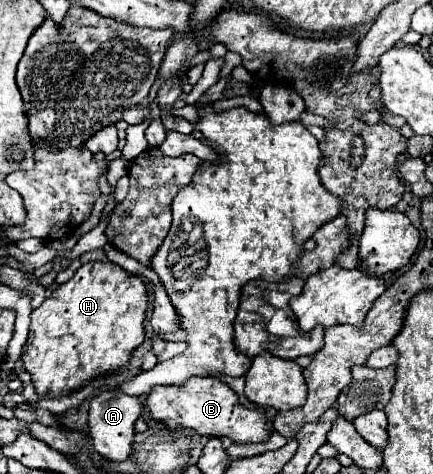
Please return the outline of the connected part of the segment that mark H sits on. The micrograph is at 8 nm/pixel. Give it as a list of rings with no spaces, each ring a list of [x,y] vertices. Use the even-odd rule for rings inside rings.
[[[84,263],[68,283],[56,287],[52,295],[30,315],[32,325],[22,351],[22,367],[30,373],[36,393],[42,397],[70,395],[72,391],[86,387],[102,375],[110,375],[122,367],[128,367],[132,351],[144,341],[142,321],[146,305],[148,295],[142,277],[130,275],[114,263]]]

